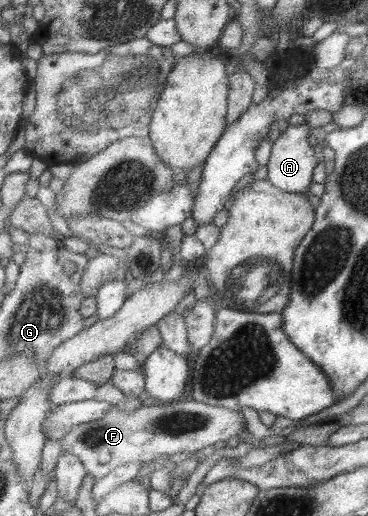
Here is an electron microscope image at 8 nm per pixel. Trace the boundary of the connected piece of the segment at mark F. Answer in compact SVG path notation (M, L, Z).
M192 399L170 401L169 403L145 402L130 412L123 405L108 407L100 418L75 426L60 440L47 439L44 453L44 474L49 476L55 470L62 451L73 452L86 467L94 481L104 478L118 466L130 462L150 463L158 456L178 453L195 453L205 446L228 440L245 428L240 412L223 406L212 406Z

